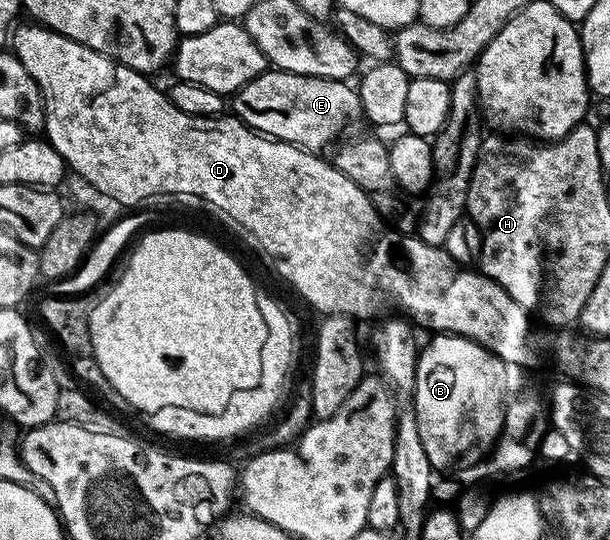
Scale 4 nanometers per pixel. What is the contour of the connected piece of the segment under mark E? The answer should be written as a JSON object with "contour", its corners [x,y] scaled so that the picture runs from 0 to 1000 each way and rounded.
{"contour":[[[438,126],[380,176],[379,204],[408,239],[436,256],[474,263],[508,281],[533,281],[526,278],[536,276],[539,269],[544,272],[567,246],[566,231],[577,219],[593,217],[585,169],[572,157],[570,150]]]}

